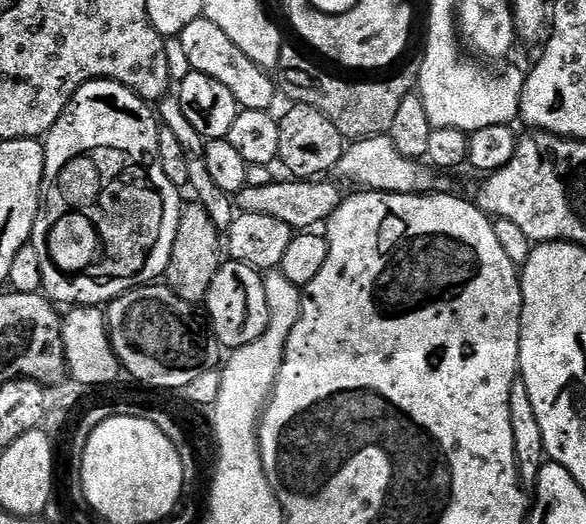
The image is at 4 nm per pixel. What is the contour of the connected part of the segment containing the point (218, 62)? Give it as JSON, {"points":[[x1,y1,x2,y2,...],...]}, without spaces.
{"points":[[206,17,189,21,189,25,185,25,178,38,181,49,185,49,185,57,189,57,191,70,221,81,221,85,225,85,225,89,229,89,229,93,237,97,242,110,271,111,274,108,275,95,277,96,276,80,256,63,249,61,249,57,245,57,245,53,241,53,241,49,237,49,237,45,233,45,229,37,225,37,225,32,213,25,213,21]]}

